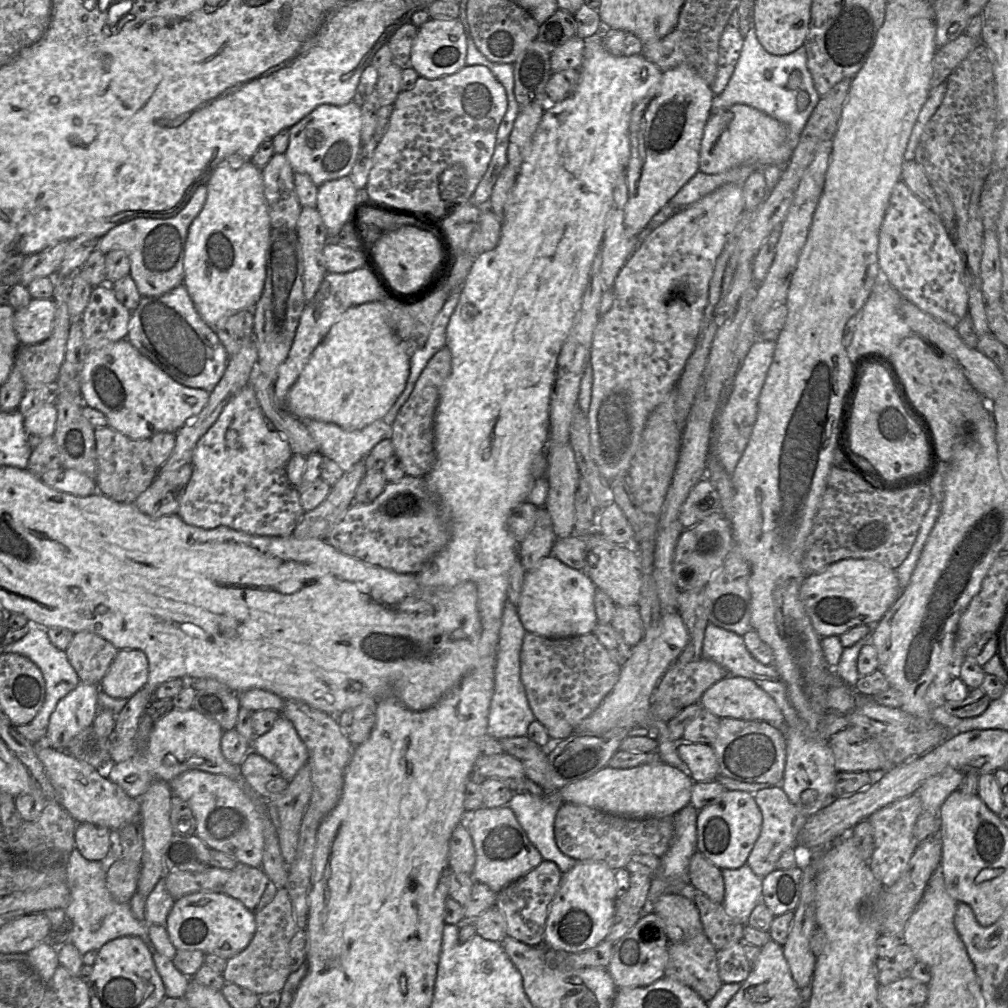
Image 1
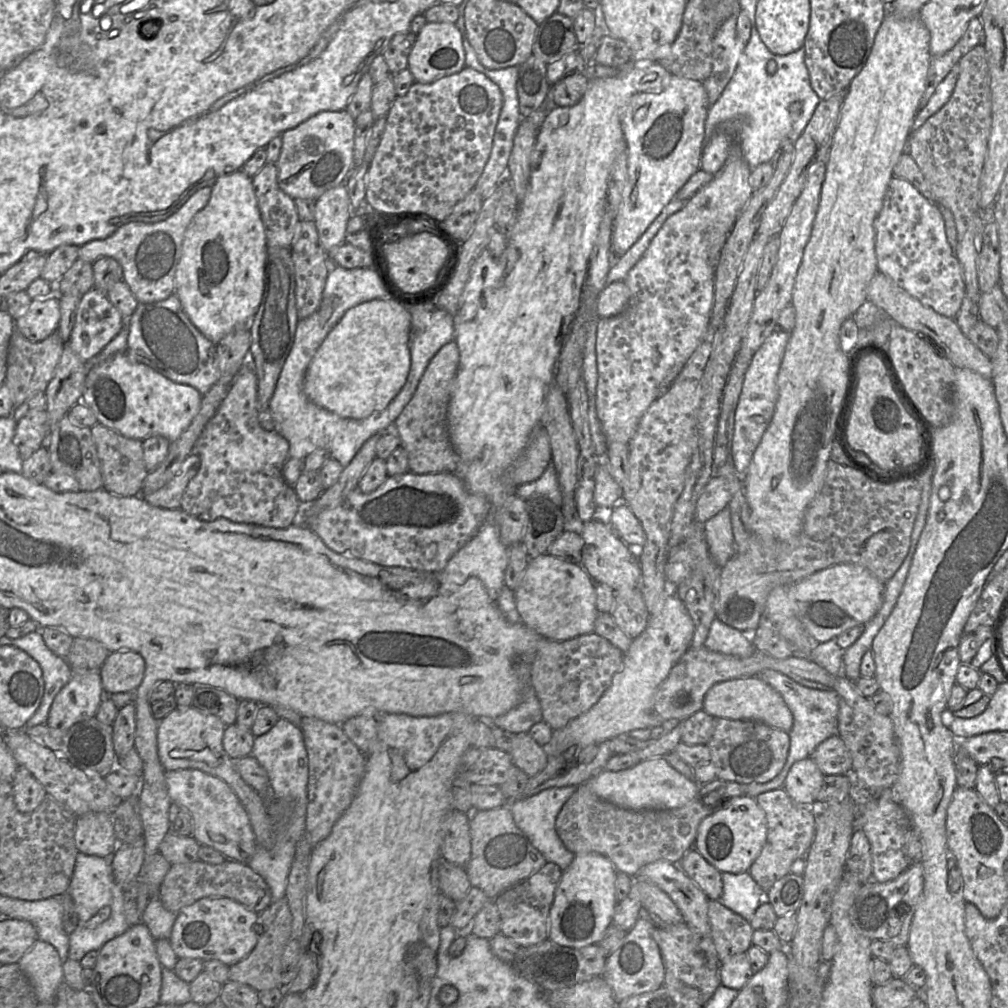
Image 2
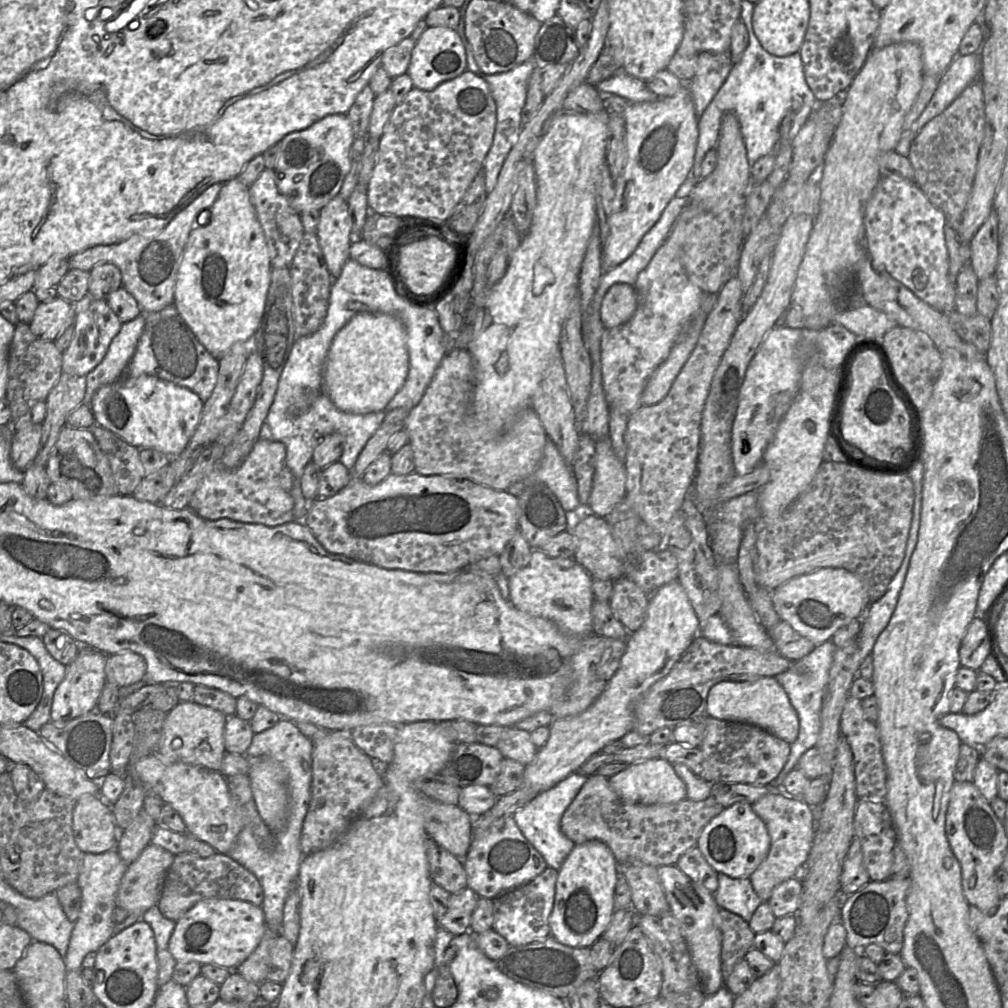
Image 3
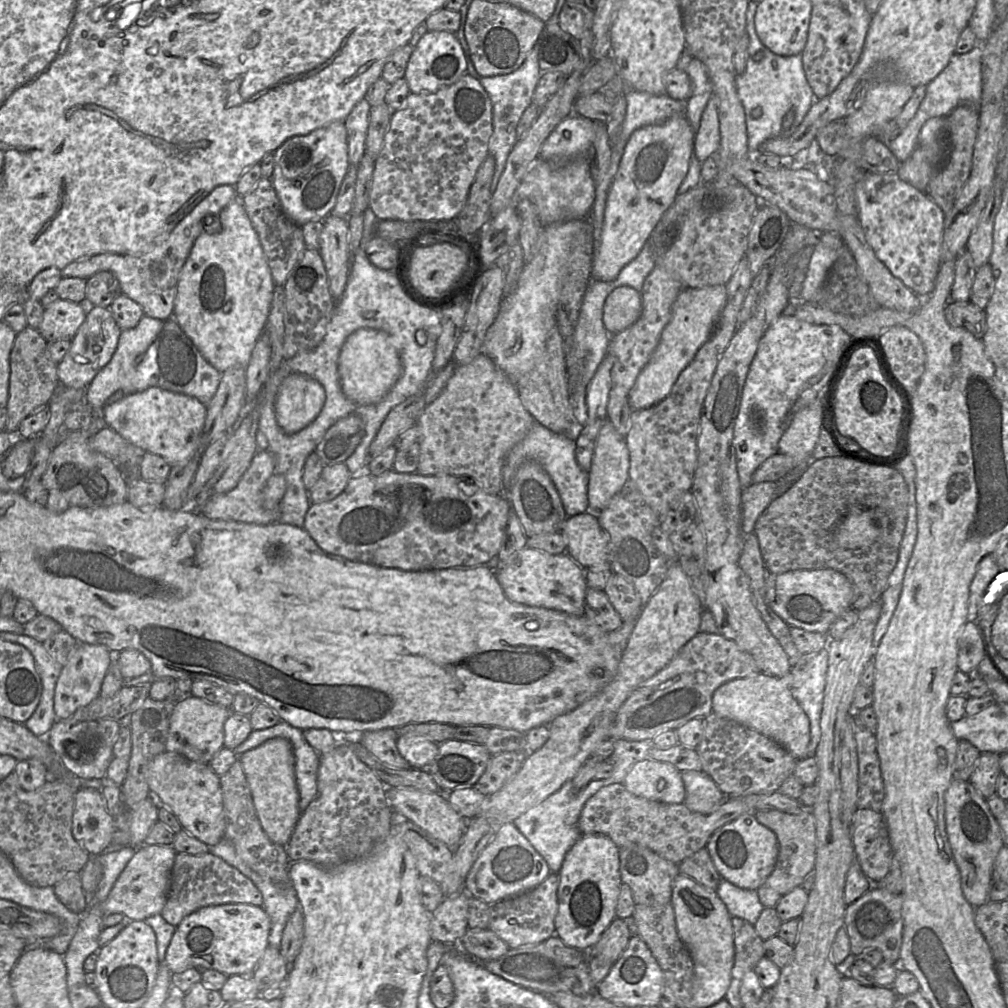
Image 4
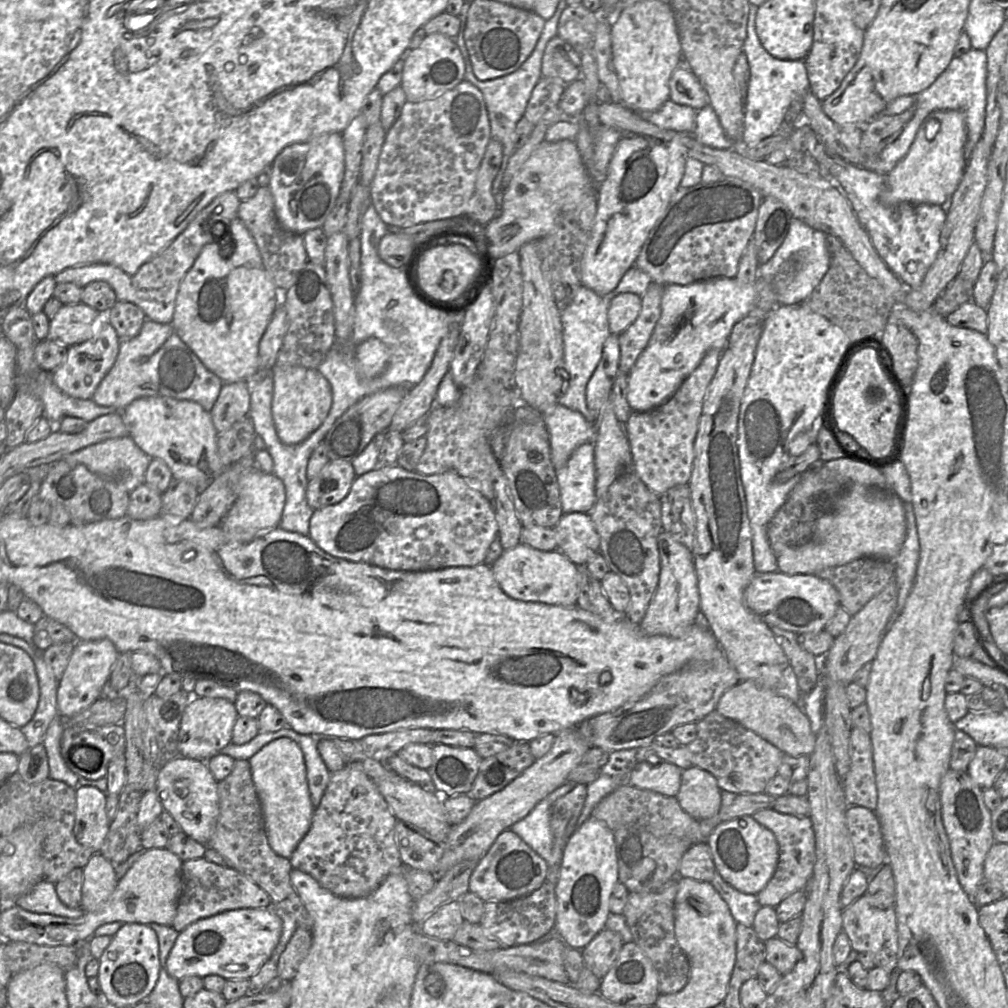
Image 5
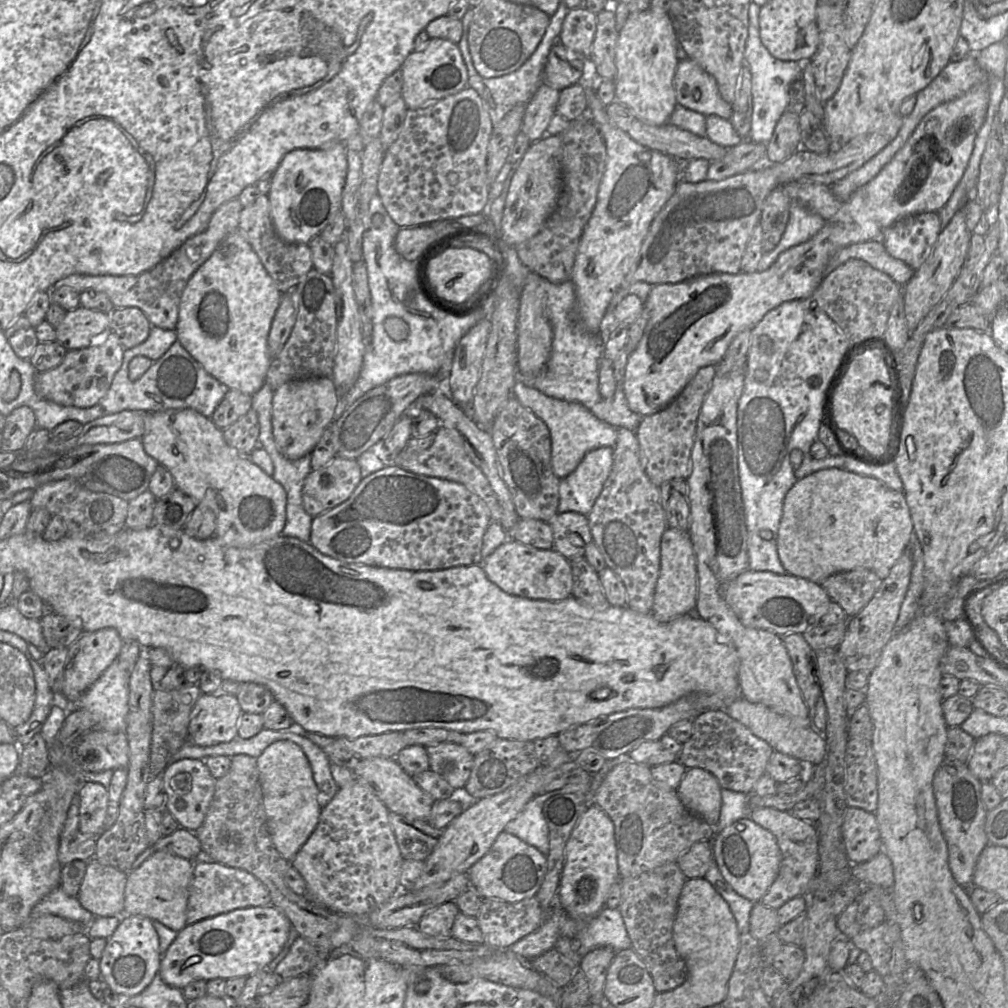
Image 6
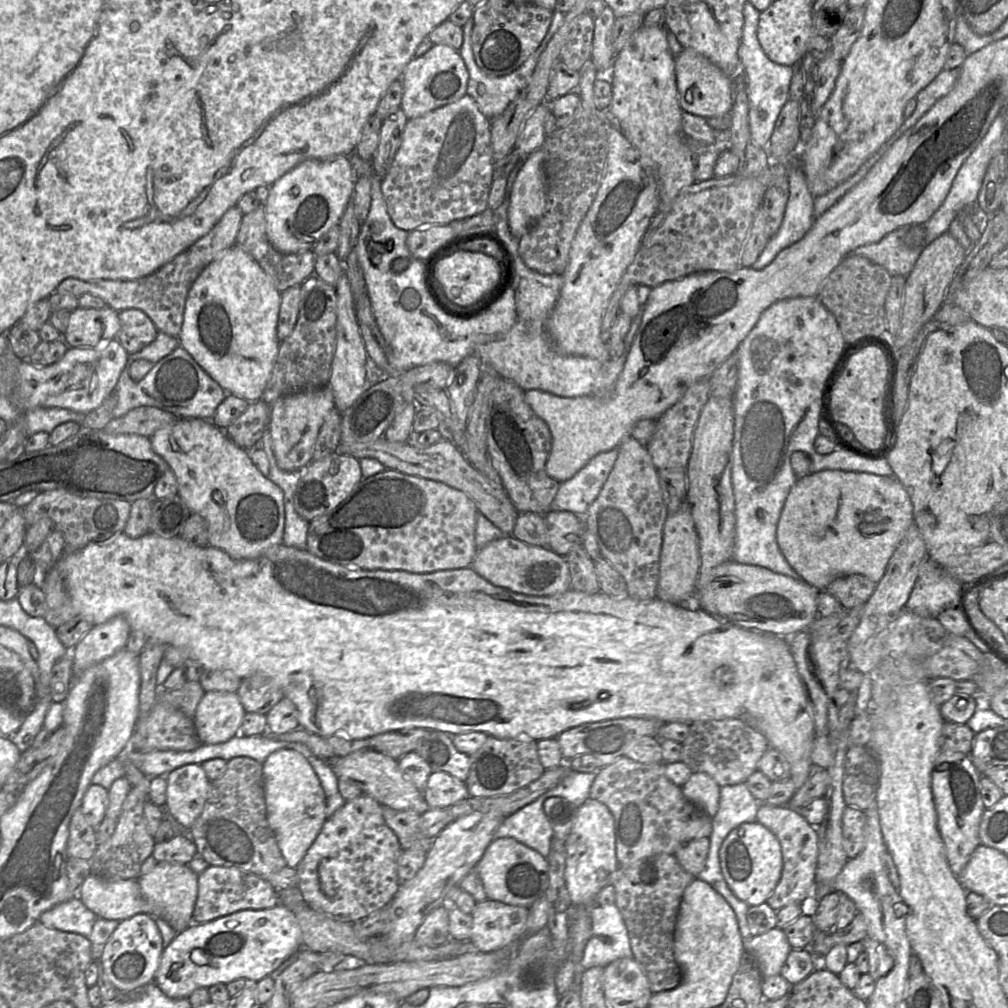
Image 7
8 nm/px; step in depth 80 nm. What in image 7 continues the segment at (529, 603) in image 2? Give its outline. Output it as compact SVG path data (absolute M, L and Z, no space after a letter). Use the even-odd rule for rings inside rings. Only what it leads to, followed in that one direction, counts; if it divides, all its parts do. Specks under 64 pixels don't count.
M506 535L479 549L470 566L491 584L528 596L555 596L571 589L571 576L564 557L547 546L526 544Z

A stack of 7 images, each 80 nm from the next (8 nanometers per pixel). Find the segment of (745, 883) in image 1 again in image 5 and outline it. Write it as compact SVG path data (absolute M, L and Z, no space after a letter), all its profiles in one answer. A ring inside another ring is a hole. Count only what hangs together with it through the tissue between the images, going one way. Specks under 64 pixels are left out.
M717 872L711 884L727 903L737 923L753 927L757 912L761 908L757 895L743 893L728 884Z

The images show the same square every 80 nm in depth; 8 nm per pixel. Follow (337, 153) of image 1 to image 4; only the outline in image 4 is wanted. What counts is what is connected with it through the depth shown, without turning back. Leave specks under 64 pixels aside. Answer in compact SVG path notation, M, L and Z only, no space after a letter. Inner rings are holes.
M335 121L309 134L293 136L280 145L275 150L275 168L270 179L285 213L302 226L310 221L323 221L330 214L349 166L345 123Z

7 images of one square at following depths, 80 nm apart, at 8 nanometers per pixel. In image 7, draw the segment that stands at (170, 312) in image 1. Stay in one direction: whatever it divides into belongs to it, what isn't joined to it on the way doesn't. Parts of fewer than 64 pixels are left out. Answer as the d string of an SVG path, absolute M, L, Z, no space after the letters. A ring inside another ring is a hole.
M160 331L149 345L134 354L129 354L126 368L121 371L113 393L117 396L117 403L112 411L113 418L124 416L134 408L151 406L172 413L178 418L200 418L210 421L218 405L227 395L179 344L178 337ZM139 359L150 361L153 366L141 380L134 381L129 376L129 366Z

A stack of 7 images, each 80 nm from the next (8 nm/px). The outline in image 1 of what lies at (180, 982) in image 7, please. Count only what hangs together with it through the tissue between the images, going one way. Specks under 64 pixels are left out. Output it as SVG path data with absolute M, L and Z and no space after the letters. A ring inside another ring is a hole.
M196 892L175 900L167 916L166 928L176 949L200 950L205 955L214 954L228 960L252 940L256 930L255 913L227 894Z

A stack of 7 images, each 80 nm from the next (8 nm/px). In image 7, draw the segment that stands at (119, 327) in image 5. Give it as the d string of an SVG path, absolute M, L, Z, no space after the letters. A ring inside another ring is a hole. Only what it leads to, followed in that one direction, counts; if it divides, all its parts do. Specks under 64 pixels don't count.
M131 308L119 311L121 328L117 340L128 354L134 354L153 342L158 330L141 310Z

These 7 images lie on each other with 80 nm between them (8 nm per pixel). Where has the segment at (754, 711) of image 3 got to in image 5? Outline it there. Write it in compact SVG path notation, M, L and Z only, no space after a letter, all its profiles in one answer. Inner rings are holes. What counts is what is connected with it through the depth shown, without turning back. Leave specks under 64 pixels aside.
M740 681L731 687L720 698L715 710L755 732L786 755L810 756L815 749L817 734L811 730L809 718L801 705L754 681Z

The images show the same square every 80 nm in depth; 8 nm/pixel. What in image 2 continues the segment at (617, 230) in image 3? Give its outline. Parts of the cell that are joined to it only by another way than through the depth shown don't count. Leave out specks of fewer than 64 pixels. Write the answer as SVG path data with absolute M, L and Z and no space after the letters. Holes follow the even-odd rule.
M672 75L668 86L662 92L634 94L623 108L621 123L627 144L627 183L613 222L611 243L615 256L624 255L639 240L663 208L700 169L704 126L710 106L701 81Z

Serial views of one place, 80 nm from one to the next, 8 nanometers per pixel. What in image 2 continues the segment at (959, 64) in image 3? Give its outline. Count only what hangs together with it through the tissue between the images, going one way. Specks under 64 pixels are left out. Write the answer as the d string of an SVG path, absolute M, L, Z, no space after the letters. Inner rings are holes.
M957 63L952 67L946 77L939 83L926 106L917 112L909 137L904 144L902 150L903 154L911 156L910 136L920 129L920 127L922 127L932 115L937 113L949 101L955 88L958 74L959 66Z

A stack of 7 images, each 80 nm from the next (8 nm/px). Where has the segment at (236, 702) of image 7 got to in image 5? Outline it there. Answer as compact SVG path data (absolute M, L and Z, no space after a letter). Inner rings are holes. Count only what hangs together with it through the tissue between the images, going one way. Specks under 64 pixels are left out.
M191 697L180 722L178 754L207 761L231 743L233 727L239 715L234 702L223 698Z

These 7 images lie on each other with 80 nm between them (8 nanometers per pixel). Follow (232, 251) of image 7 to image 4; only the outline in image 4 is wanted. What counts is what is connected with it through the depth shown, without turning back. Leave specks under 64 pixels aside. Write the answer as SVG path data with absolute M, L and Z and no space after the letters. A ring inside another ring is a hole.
M238 197L219 214L222 230L217 234L202 232L183 265L177 283L173 318L192 340L202 356L220 373L242 366L246 368L257 340L265 330L275 283L259 236Z

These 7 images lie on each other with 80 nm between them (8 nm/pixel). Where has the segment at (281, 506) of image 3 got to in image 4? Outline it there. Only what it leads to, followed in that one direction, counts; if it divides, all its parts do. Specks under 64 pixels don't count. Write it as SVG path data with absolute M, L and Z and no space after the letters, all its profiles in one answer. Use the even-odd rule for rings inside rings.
M258 450L249 467L235 488L229 492L216 494L200 508L199 512L209 519L232 520L238 522L267 525L279 521L280 506L269 510L263 506L263 491L267 480L275 473L275 458L268 450Z

